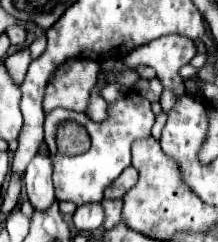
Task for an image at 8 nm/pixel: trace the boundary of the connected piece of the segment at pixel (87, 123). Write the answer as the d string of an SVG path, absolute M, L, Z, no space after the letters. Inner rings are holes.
M128 92L124 100L118 100L110 104L108 108L108 120L102 124L96 124L86 118L76 118L76 112L56 108L46 114L46 144L50 148L50 160L54 164L54 190L60 200L72 200L76 206L88 204L88 202L100 202L104 190L122 174L124 168L130 166L130 144L138 138L148 138L150 128L154 124L154 112L150 110L150 102L142 98L136 92ZM62 122L78 122L82 124L90 138L92 146L82 156L64 156L56 150L56 130Z

